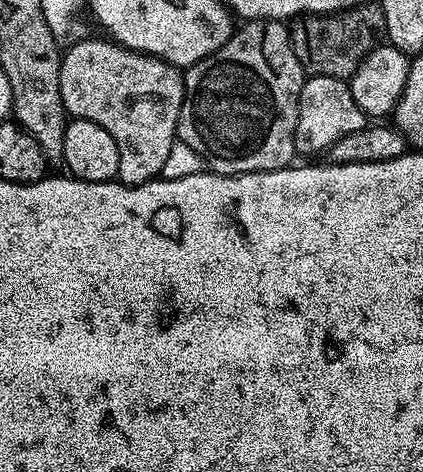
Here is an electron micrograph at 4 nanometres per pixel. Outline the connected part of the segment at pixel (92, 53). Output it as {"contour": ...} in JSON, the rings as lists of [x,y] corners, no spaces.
{"contour":[[[85,39],[66,48],[60,63],[60,98],[68,116],[99,123],[112,135],[119,149],[118,180],[128,188],[138,188],[160,174],[172,145],[177,141],[178,117],[185,98],[184,74],[178,66],[167,64],[158,57],[104,40]]]}

